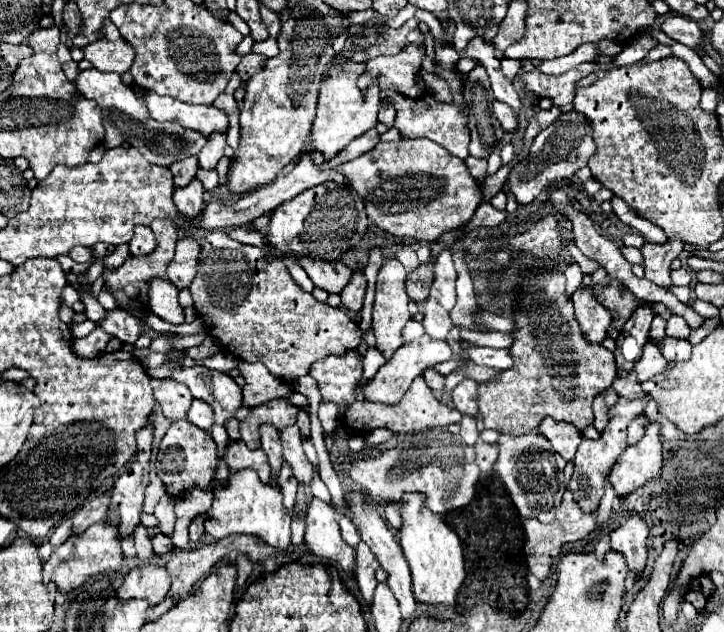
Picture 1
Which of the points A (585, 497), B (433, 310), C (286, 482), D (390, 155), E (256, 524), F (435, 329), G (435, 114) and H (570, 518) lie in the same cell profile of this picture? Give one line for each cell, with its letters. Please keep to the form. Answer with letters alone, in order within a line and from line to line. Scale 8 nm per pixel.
A
B F
C
D
E
G
H

